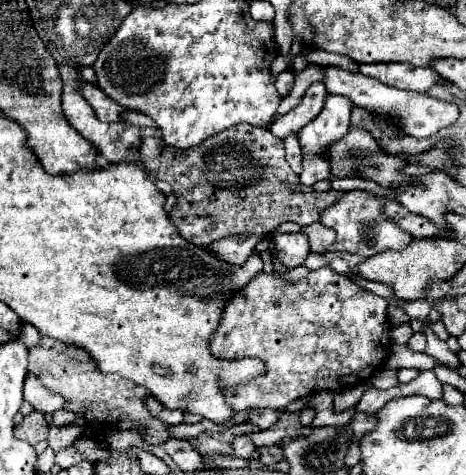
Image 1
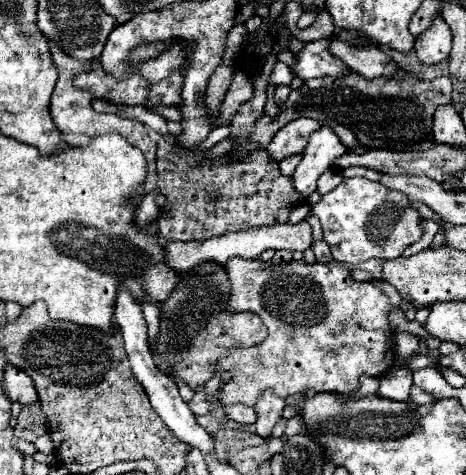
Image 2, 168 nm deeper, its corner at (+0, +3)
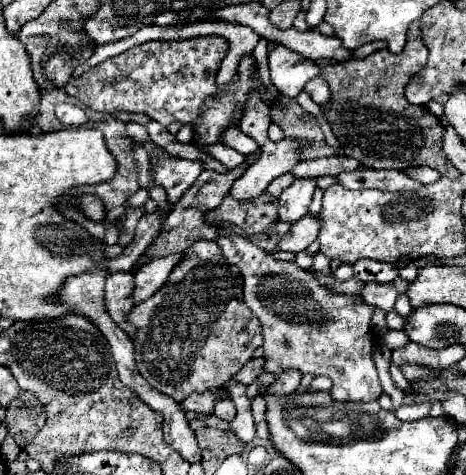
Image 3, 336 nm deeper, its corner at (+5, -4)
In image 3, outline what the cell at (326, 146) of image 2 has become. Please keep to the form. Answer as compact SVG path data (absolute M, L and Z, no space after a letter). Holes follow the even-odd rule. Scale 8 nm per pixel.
M295 179L293 185L283 189L279 197L279 219L295 223L307 215L317 179Z

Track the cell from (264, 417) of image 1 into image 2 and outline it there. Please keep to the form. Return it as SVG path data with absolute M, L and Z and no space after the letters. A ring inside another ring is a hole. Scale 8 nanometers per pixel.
M246 404L226 406L224 412L226 412L226 416L228 416L230 420L234 420L234 422L238 422L238 424L254 424L254 420L256 420L254 410L252 410L250 406L246 406Z

